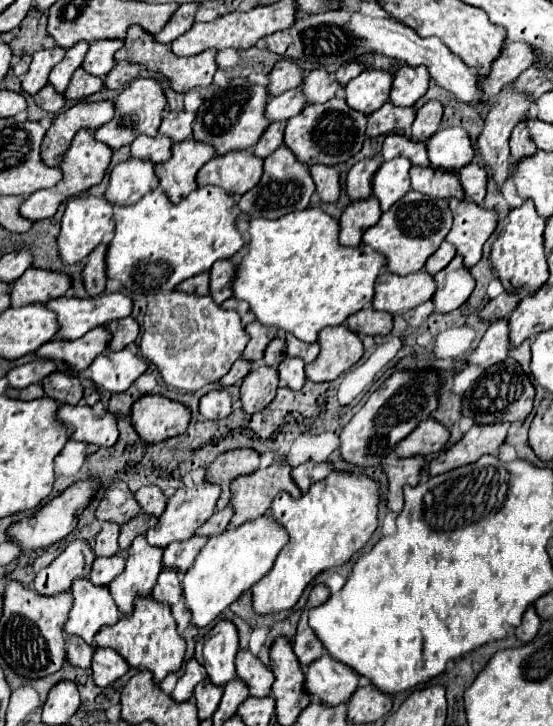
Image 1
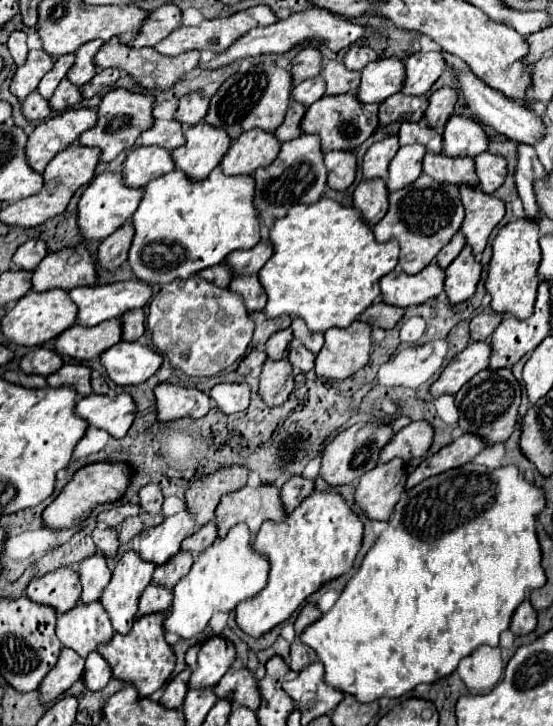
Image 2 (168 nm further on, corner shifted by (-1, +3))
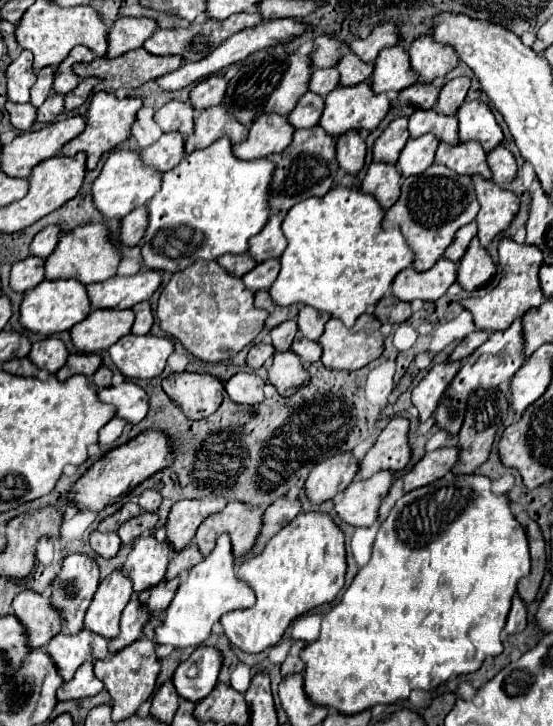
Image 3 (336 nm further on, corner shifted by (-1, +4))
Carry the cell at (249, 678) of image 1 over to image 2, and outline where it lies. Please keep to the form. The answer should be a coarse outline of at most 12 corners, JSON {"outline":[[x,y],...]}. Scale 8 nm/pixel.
{"outline":[[248,667],[230,669],[214,693],[258,709],[258,677]]}

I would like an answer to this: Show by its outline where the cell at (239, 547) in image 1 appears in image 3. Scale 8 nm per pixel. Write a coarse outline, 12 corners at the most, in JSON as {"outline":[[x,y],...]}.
{"outline":[[230,538],[182,578],[156,644],[202,644],[222,614],[250,608]]}

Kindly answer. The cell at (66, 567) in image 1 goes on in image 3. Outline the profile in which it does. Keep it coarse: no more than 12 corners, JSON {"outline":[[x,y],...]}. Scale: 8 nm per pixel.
{"outline":[[20,592],[14,616],[30,650],[46,646],[62,618],[50,598]]}

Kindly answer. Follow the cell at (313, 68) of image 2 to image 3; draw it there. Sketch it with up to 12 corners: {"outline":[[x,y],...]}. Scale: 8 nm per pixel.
{"outline":[[318,36],[310,54],[312,68],[330,68],[340,60],[342,42]]}

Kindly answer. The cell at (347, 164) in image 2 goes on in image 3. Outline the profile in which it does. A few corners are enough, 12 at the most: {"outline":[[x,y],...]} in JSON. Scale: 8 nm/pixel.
{"outline":[[358,130],[338,138],[338,162],[348,174],[364,166],[366,142]]}

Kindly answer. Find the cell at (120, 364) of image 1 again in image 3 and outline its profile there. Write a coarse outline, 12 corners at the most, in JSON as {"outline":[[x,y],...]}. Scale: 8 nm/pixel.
{"outline":[[122,336],[110,356],[126,378],[162,374],[174,342]]}

